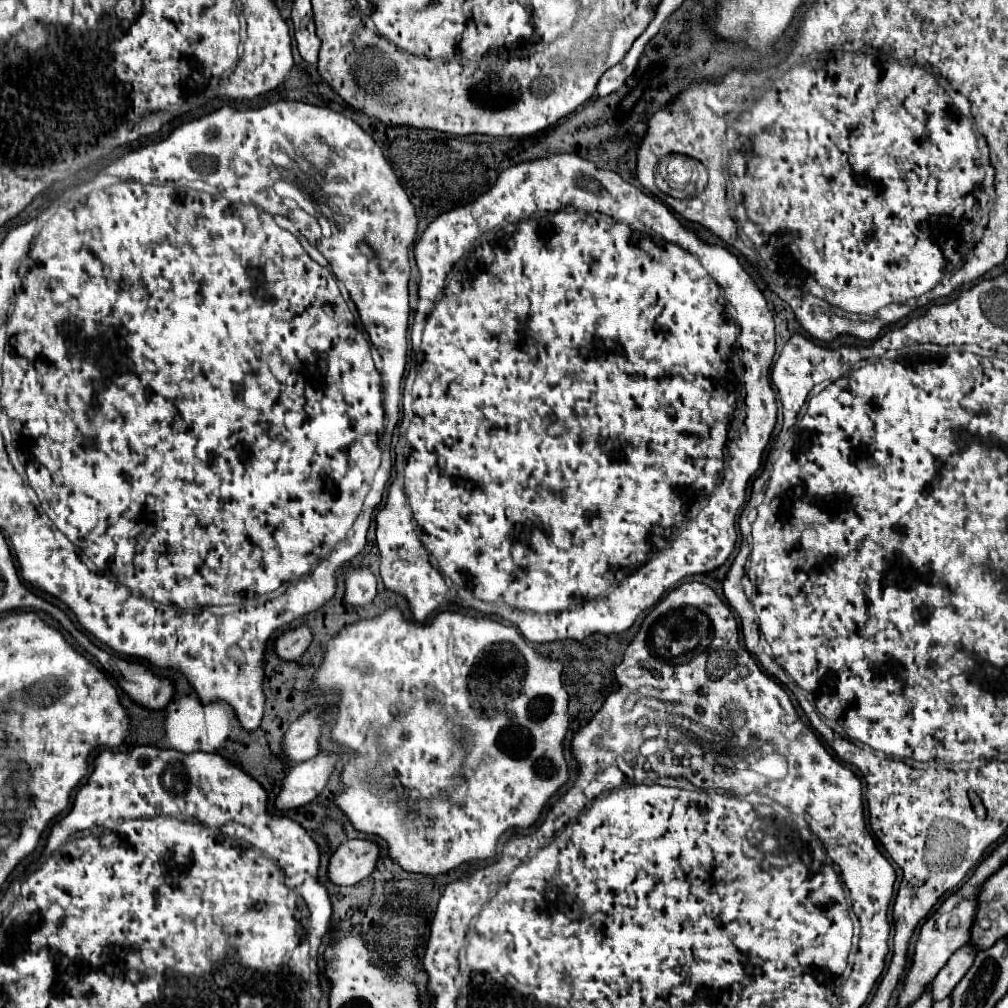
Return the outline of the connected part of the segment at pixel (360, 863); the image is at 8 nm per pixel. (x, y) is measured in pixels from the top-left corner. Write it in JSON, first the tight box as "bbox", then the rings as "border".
{"bbox":[328,839,378,885],"border":[[[368,839],[342,843],[328,863],[328,881],[334,885],[356,885],[366,879],[378,861],[378,845]]]}

